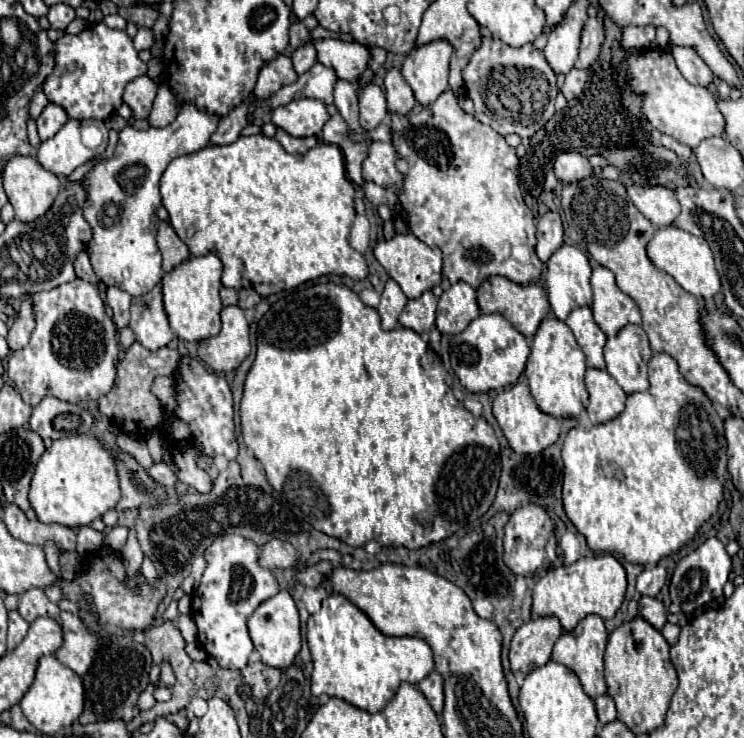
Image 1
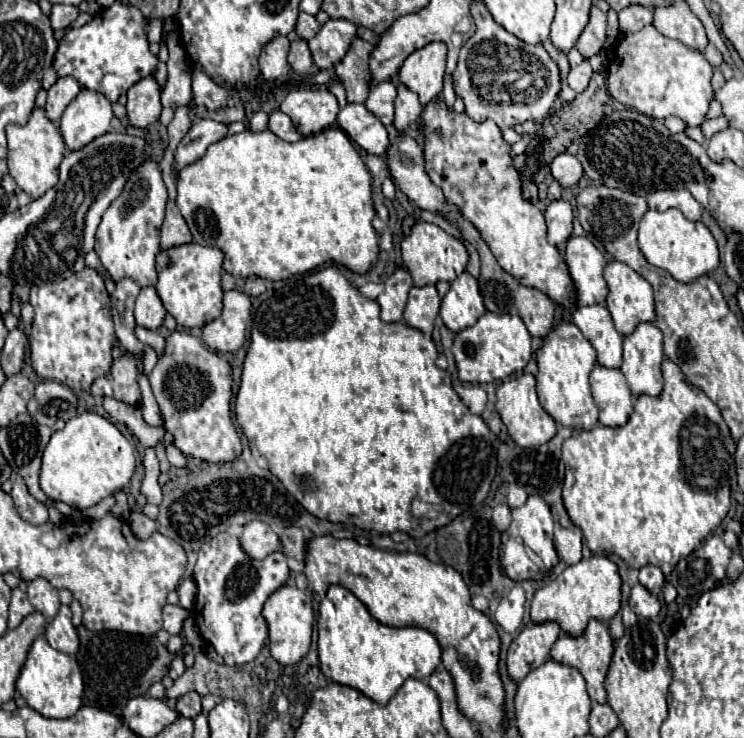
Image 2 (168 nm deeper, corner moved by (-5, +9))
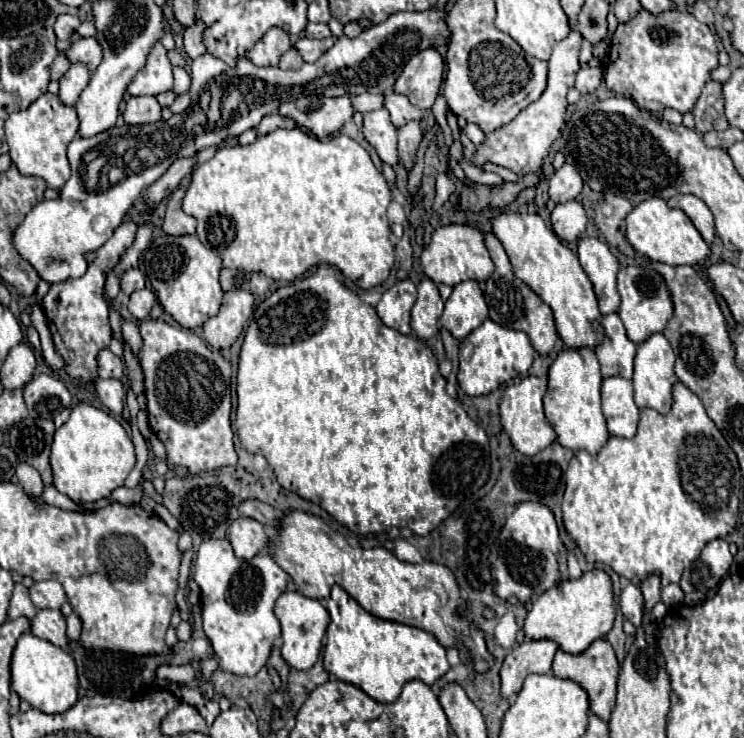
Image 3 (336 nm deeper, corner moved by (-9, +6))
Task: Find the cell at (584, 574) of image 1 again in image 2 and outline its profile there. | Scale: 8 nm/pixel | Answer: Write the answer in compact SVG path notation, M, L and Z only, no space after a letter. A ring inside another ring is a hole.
M593 555L567 567L561 575L537 589L531 601L531 619L535 623L557 621L569 635L579 635L589 619L611 619L621 607L621 575L607 555Z

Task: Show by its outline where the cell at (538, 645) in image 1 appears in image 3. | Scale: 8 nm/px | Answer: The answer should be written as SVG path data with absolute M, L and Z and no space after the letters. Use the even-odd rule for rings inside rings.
M523 640L513 648L501 666L501 696L511 700L529 674L549 674L557 652L553 640Z

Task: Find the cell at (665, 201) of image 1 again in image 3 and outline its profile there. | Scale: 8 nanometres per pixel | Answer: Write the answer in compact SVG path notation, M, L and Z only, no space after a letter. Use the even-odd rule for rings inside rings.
M677 194L675 198L669 200L669 206L673 208L681 208L695 224L695 228L701 232L703 240L707 244L713 242L715 238L715 224L713 224L713 214L709 210L709 206L699 200L697 196L691 196L691 194Z

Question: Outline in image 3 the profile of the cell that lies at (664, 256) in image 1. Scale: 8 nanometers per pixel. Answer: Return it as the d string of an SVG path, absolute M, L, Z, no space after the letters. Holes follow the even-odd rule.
M649 198L633 206L625 218L625 238L641 256L655 262L665 262L669 266L695 266L711 254L711 248L701 238L689 216L679 208L669 208L663 198Z

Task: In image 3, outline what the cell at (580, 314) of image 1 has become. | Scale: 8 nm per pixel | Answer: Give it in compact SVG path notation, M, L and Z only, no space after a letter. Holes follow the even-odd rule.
M607 314L601 318L601 324L605 328L605 338L597 346L597 360L601 364L603 378L609 376L633 376L633 358L637 352L637 346L627 338L625 326L617 314Z

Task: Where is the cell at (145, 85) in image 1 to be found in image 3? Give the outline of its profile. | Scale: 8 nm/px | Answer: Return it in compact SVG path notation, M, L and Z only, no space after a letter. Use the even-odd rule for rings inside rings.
M131 96L125 104L123 112L125 124L149 124L161 120L161 106L155 100L155 96Z

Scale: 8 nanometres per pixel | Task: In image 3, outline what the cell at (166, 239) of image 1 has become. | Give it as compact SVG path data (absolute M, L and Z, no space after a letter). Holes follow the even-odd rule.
M179 186L167 202L167 214L163 218L163 232L171 236L181 236L181 234L195 234L195 218L185 214L181 210L185 190Z

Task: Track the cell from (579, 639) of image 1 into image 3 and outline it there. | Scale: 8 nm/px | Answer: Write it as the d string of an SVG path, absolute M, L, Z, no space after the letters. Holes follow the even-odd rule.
M595 640L585 652L581 654L567 654L557 650L553 660L553 674L557 678L569 678L577 682L589 696L589 714L609 720L611 710L615 708L615 694L617 694L617 674L619 674L619 662L617 656L607 640Z

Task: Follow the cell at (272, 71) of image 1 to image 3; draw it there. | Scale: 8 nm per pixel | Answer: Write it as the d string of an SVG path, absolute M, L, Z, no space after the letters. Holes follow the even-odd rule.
M273 26L263 34L257 46L253 46L247 52L247 56L257 66L277 66L281 54L285 54L289 48L291 48L291 36L285 30Z

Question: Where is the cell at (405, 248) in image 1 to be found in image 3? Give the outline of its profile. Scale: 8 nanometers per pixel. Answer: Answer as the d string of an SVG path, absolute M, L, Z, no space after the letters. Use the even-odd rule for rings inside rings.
M461 224L443 226L433 232L431 244L421 254L421 266L423 266L423 272L433 282L437 282L437 284L443 282L449 286L455 286L463 280L485 282L495 272L495 264L493 264L489 250L485 246L485 236L477 228L461 226Z

